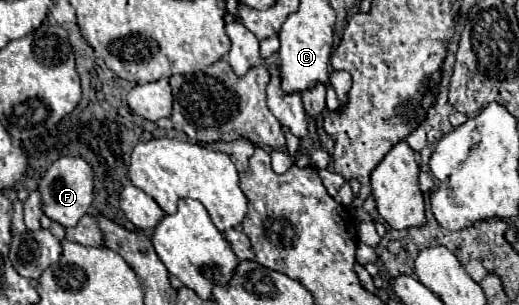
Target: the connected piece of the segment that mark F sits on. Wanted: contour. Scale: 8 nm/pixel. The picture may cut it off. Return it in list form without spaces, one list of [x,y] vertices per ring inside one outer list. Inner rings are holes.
[[[63,156],[55,160],[45,176],[39,182],[39,192],[43,194],[43,212],[49,216],[53,222],[59,222],[65,228],[77,226],[81,216],[87,214],[89,204],[93,200],[93,172],[91,166],[83,158],[73,158],[73,156]]]

